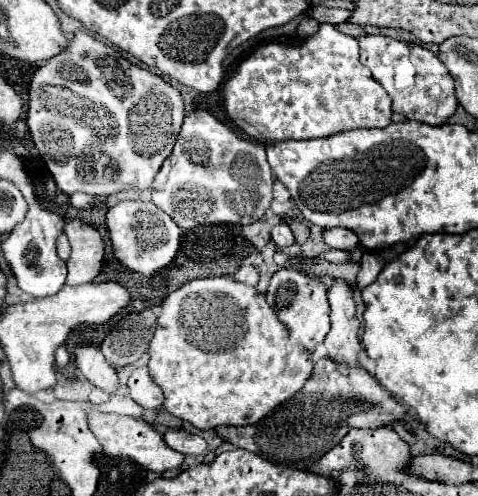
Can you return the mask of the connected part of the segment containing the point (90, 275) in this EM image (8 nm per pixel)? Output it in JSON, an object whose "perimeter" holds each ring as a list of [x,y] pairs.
{"perimeter":[[[65,219],[64,233],[69,238],[71,254],[67,260],[67,284],[89,284],[101,272],[103,242],[99,232],[79,219]]]}

